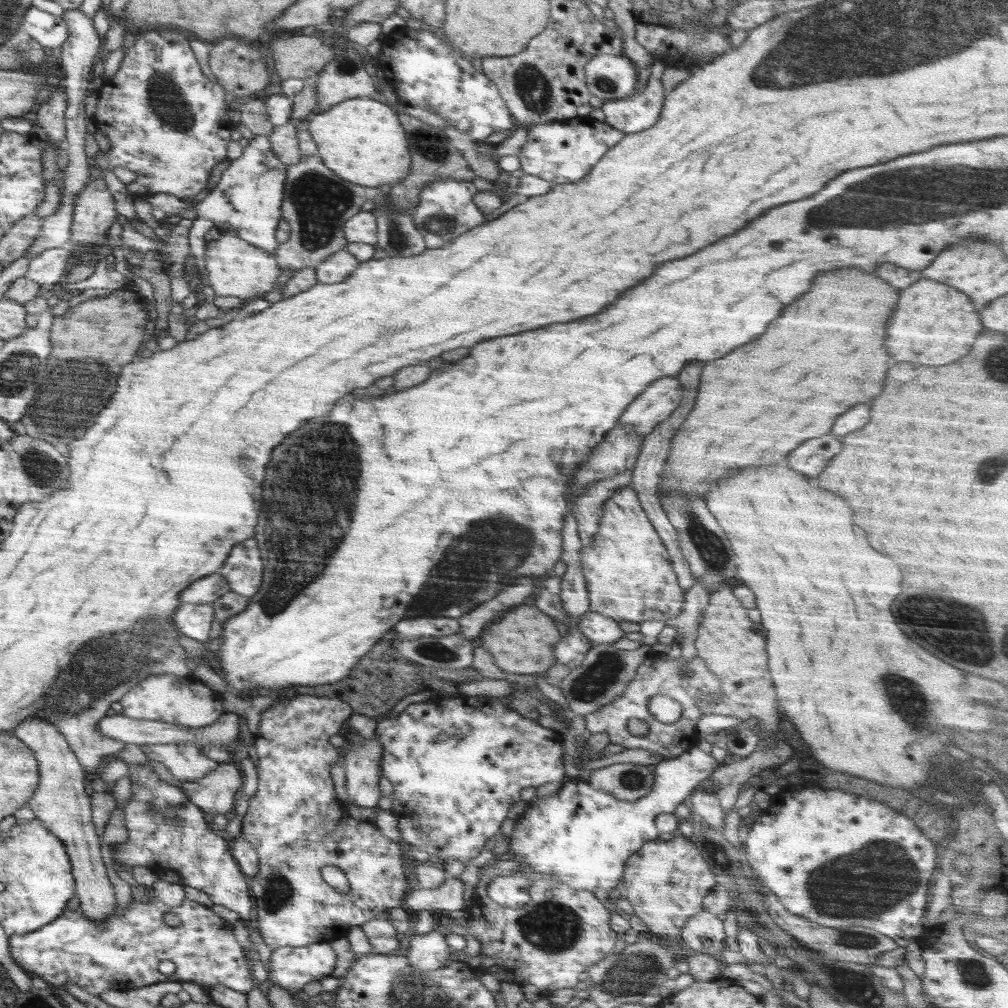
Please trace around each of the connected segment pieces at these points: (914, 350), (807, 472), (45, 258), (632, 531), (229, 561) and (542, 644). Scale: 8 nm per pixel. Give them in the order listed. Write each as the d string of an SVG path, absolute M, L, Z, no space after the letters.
M918 280L900 292L898 304L886 324L886 350L896 362L916 362L922 366L952 364L970 352L976 334L982 332L972 300L946 284L934 280Z
M834 434L806 440L794 452L788 454L788 468L794 466L794 470L800 472L804 478L814 480L840 450L842 442Z
M67 246L52 248L40 252L29 262L26 278L36 281L40 285L51 286L56 284L66 274L68 256L71 251Z
M626 486L618 488L603 506L604 512L596 535L590 545L580 549L580 570L586 580L586 590L590 600L590 612L598 612L611 619L630 622L646 622L648 620L665 621L674 618L682 610L685 594L678 585L678 577L670 558L666 556L666 548L662 546L656 530L652 528L634 488Z
M248 538L248 540L244 540L232 547L228 558L224 560L224 564L218 570L222 578L226 579L226 583L230 585L230 591L248 598L258 592L262 584L262 560L260 558L261 554L257 542L254 542L254 538Z
M533 604L518 606L500 616L500 620L490 623L479 640L479 646L494 658L496 666L514 674L539 674L547 672L556 660L554 643L561 637L561 626L552 617L538 610Z

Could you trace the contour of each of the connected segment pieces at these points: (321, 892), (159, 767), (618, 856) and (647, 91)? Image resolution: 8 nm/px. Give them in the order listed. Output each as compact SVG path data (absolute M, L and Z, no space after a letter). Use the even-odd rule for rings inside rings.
M298 695L292 698L287 697L282 704L278 702L278 704L270 706L270 708L266 708L262 712L260 726L255 730L255 746L259 757L259 763L256 767L258 786L256 792L250 797L248 812L242 819L240 834L256 849L259 858L256 875L249 878L249 890L252 891L254 898L256 898L258 919L255 927L260 931L264 943L273 950L281 947L302 947L315 943L329 944L331 941L346 937L350 926L362 926L366 922L370 922L372 918L386 919L389 916L387 910L389 908L402 907L402 902L407 896L406 888L408 888L409 884L406 879L406 872L404 872L403 851L400 845L383 836L375 824L352 819L345 811L346 802L341 801L337 796L334 781L330 776L330 766L336 762L336 758L338 758L340 753L328 739L330 736L338 733L342 722L349 718L352 713L351 706L342 702L342 700L338 700L336 697ZM326 866L338 866L342 870L350 883L350 891L346 893L337 892L332 886L324 882L321 870Z
M149 759L152 770L161 780L184 790L190 802L202 812L213 816L230 817L235 809L236 792L242 786L243 773L239 764L232 761L220 763L212 772L196 782L180 781L162 762Z
M692 748L680 756L658 763L655 766L655 779L652 787L646 796L634 802L617 800L610 791L604 791L594 787L588 781L580 778L568 778L564 781L557 794L546 797L533 797L529 802L528 810L516 820L516 826L509 836L507 852L514 856L514 860L520 863L522 871L514 872L508 877L495 878L486 889L488 896L495 903L505 907L518 908L530 900L529 889L532 887L529 872L526 867L536 875L552 877L554 881L561 881L578 890L588 890L594 892L596 884L600 890L608 893L623 882L626 862L630 855L638 852L640 848L649 841L658 841L659 833L656 829L655 820L662 814L673 814L680 804L684 803L688 795L692 794L698 784L712 777L714 768L722 765L711 753Z
M655 60L644 89L628 98L605 102L601 107L605 116L604 122L626 135L654 126L667 94L661 78L668 65L664 60Z

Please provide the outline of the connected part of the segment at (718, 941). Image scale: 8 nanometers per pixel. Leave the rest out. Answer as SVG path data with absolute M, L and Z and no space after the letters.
M706 909L690 917L682 927L682 940L686 947L700 954L716 956L721 954L727 946L723 920Z

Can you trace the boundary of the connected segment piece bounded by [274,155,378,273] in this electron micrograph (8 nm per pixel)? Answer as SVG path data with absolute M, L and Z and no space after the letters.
M302 156L298 164L289 165L284 183L281 215L290 225L290 237L278 245L274 254L280 273L315 268L328 256L347 245L343 224L361 211L366 200L378 196L374 187L360 186L340 178L318 156Z

